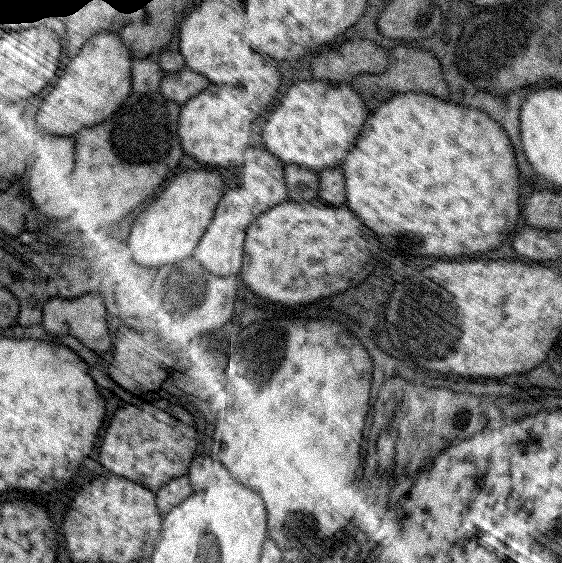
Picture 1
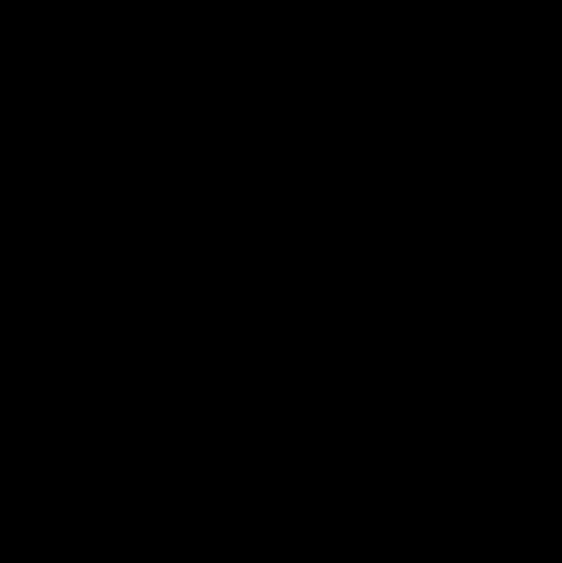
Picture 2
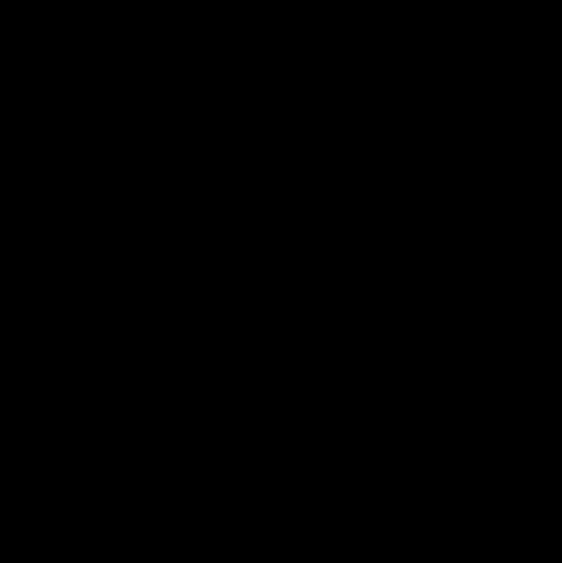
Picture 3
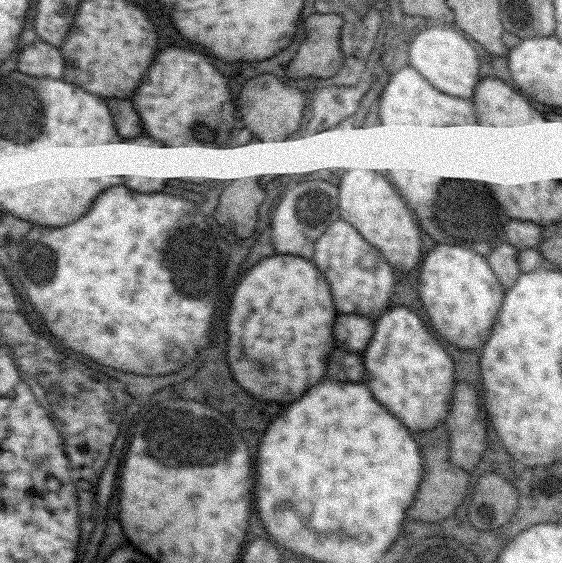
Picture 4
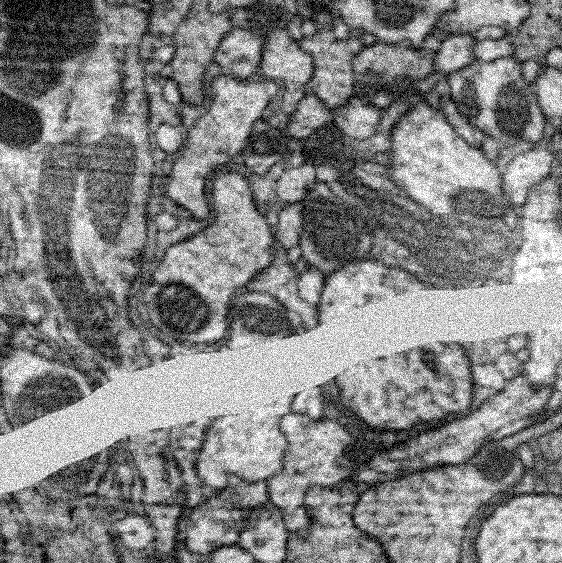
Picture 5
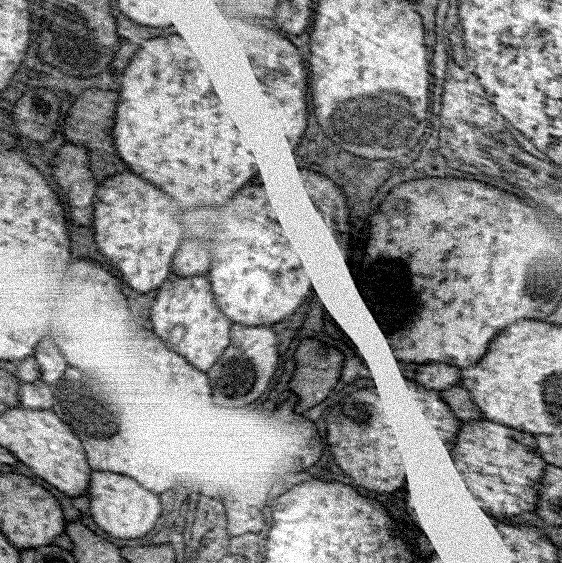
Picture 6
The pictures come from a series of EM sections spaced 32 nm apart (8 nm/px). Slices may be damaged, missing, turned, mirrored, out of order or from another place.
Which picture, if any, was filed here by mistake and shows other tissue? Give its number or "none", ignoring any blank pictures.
5

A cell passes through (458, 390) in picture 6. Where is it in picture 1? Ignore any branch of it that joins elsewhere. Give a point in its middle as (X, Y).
(175, 492)

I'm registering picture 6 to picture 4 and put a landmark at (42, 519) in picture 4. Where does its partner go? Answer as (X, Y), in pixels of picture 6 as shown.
(497, 21)

